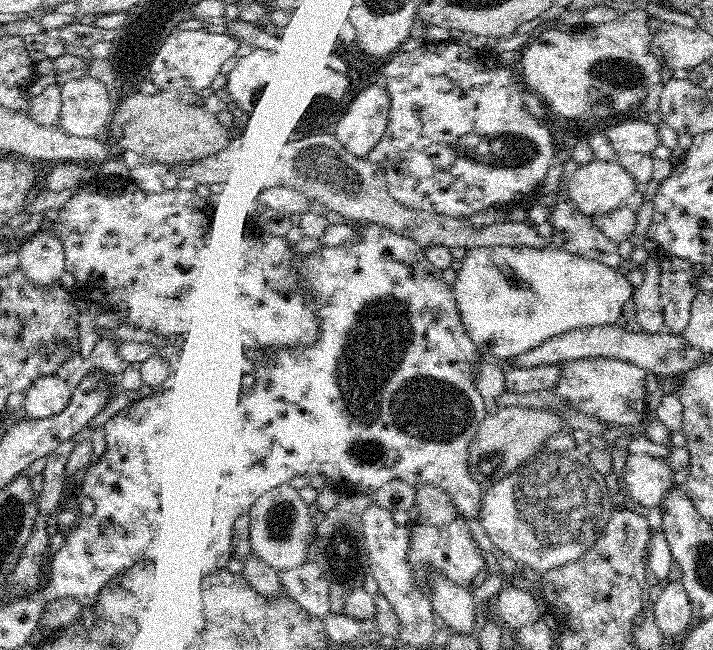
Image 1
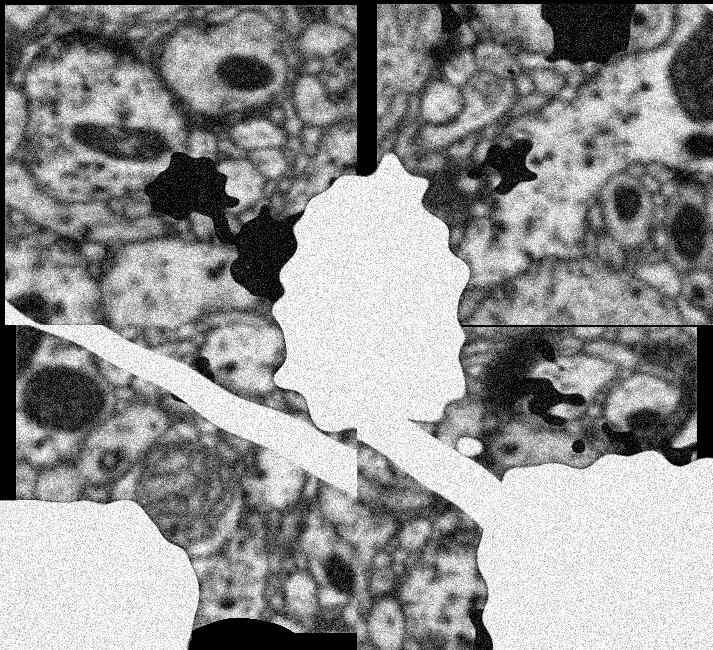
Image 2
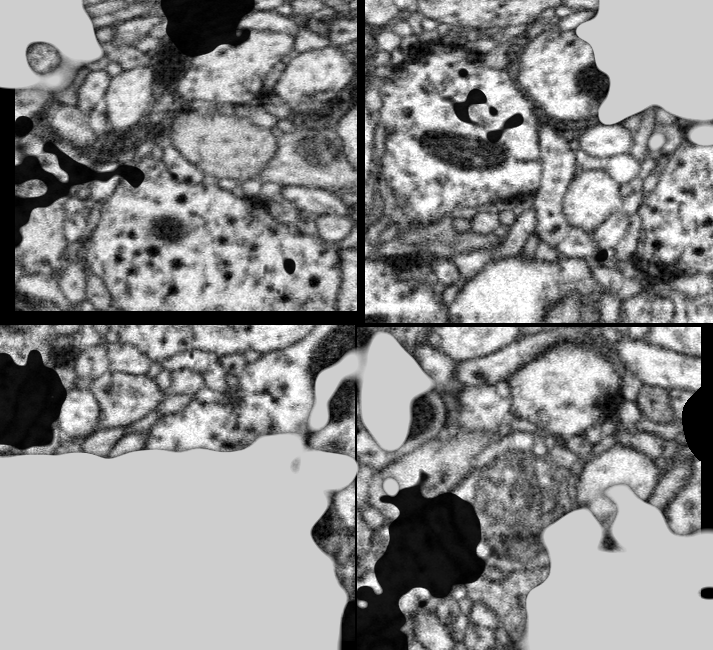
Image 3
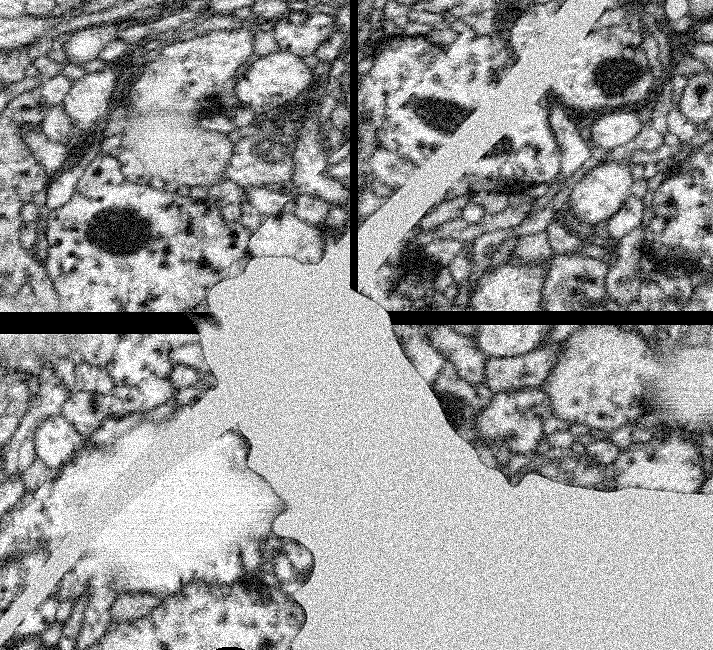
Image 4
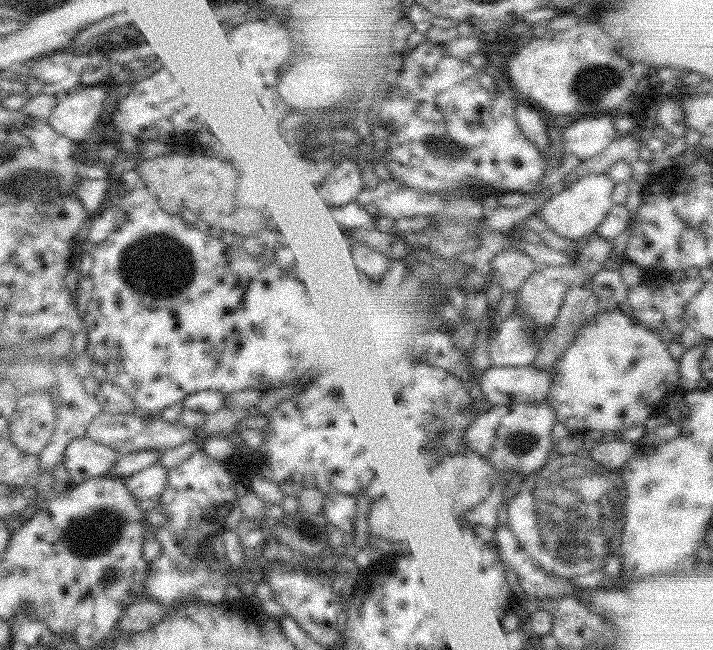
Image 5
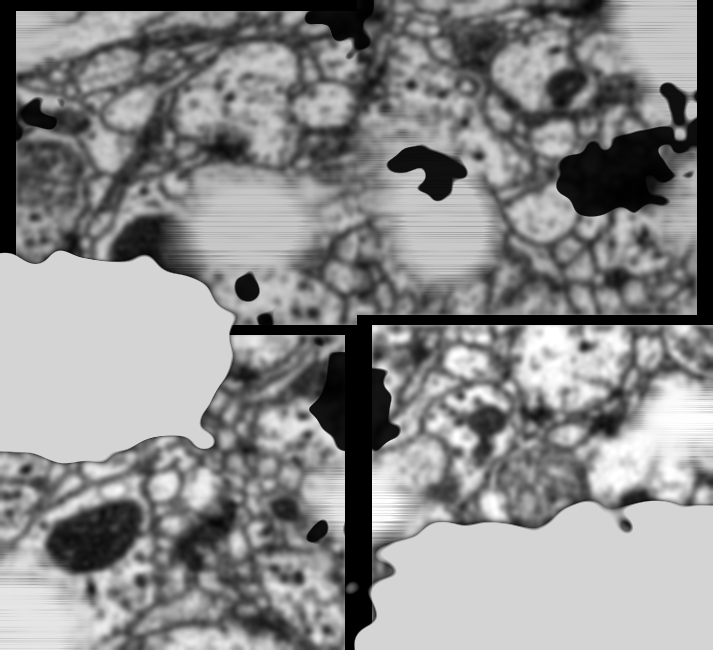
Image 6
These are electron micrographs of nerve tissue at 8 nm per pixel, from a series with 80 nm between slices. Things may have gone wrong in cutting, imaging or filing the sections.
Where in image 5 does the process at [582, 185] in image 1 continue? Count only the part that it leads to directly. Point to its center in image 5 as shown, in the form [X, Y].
[574, 213]

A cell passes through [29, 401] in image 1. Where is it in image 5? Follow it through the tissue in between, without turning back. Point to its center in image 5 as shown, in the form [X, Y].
[86, 460]

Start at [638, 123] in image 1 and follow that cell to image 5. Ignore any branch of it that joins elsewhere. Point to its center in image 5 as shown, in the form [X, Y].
[588, 137]

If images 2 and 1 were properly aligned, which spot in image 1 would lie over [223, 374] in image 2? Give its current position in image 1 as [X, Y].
[576, 411]

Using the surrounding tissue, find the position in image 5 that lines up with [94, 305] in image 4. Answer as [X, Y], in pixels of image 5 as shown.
[126, 341]

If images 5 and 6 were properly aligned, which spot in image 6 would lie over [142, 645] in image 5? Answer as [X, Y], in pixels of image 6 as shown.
[139, 649]

